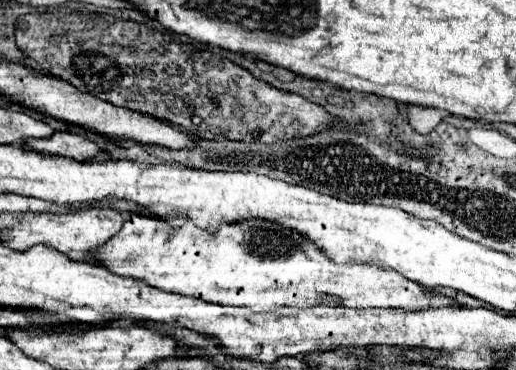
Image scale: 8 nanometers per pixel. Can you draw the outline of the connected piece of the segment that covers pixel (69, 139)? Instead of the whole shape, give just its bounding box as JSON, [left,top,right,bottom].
[27,131,101,161]

